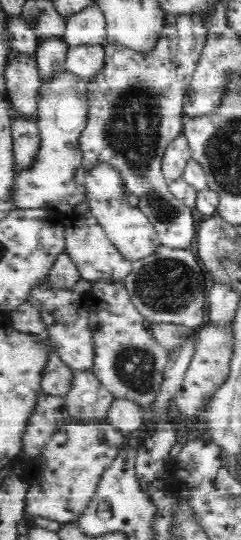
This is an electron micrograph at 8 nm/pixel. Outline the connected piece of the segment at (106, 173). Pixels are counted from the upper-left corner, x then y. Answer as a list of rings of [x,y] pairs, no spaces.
[[[102,166],[94,170],[90,176],[86,174],[86,185],[88,185],[87,203],[91,214],[108,236],[110,243],[132,263],[152,257],[152,254],[161,248],[156,230],[144,214],[138,208],[128,208],[126,194],[121,190],[121,182],[117,178],[115,170],[109,166]]]

